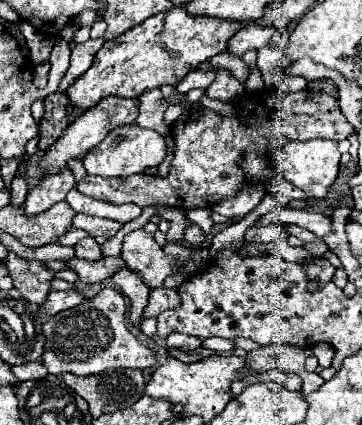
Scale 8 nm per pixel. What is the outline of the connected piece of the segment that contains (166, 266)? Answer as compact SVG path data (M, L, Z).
M142 228L124 236L120 258L126 262L128 268L140 272L144 282L152 290L160 288L164 278L180 268L186 270L188 274L194 274L200 268L200 264L194 264L194 262L174 266L174 258L164 254L164 250L156 244L154 236Z

